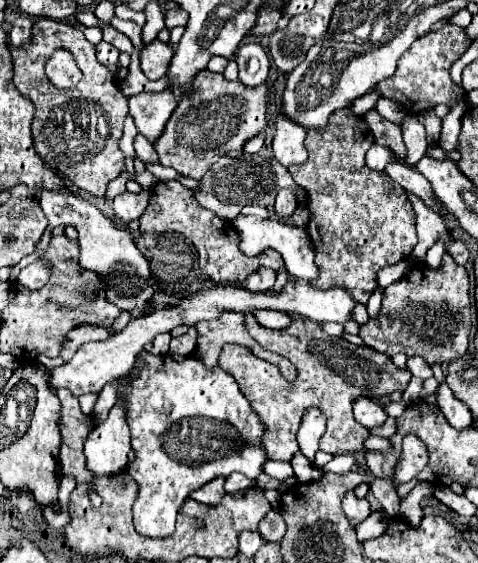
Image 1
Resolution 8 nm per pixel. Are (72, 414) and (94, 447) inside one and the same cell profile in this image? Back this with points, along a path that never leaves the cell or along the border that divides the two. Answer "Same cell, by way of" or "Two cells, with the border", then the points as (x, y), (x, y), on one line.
Two cells, with the border (96, 423), (96, 428), (92, 429), (84, 445), (84, 455), (88, 471), (94, 472), (96, 477)

